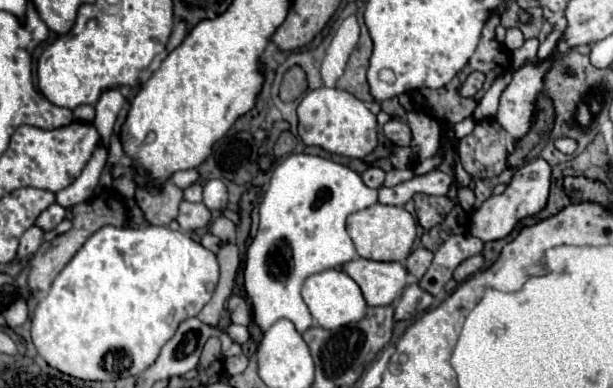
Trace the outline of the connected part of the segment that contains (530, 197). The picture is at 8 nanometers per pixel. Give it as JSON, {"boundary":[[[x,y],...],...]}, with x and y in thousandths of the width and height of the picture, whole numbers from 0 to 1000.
{"boundary":[[[874,410],[871,420],[861,420],[848,430],[825,482],[819,503],[803,503],[786,523],[786,534],[770,554],[770,585],[767,601],[786,621],[806,621],[806,616],[822,616],[825,606],[835,601],[835,590],[858,559],[871,559],[891,534],[894,518],[894,492],[897,492],[897,425],[887,410]]]}

